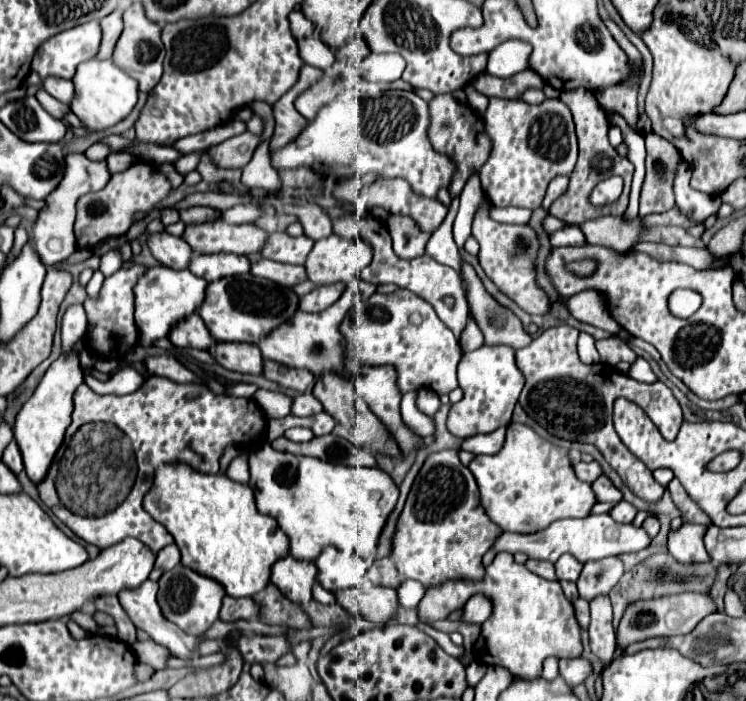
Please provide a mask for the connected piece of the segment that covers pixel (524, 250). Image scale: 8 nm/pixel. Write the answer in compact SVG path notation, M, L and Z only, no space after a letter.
M489 205L481 207L473 221L473 237L479 241L479 265L485 275L497 285L501 293L513 299L523 311L529 315L545 315L549 311L547 295L535 283L535 255L539 249L539 241L535 231L529 225L505 225L489 219Z

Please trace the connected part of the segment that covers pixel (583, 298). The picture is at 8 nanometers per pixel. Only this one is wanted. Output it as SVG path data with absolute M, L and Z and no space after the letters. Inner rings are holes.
M581 291L579 295L573 295L565 301L567 311L581 323L589 323L593 327L597 327L597 309L603 309L603 301L597 293L593 291Z

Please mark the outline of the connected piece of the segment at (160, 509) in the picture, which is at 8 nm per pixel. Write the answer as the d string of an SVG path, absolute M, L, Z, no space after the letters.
M161 463L155 469L153 487L143 497L143 509L173 535L175 545L181 551L181 563L209 579L219 581L229 597L253 597L269 583L271 565L289 555L287 537L279 525L275 525L275 519L257 511L251 487L239 485L221 473L209 475L197 473L183 463Z

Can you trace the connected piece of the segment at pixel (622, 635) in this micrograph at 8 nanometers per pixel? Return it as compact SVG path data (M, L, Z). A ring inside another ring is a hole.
M677 593L677 595L665 595L651 601L639 601L631 607L627 607L621 623L619 623L619 645L627 647L629 643L643 641L649 637L669 637L669 635L685 635L691 633L701 619L715 613L717 607L713 599L705 593Z

